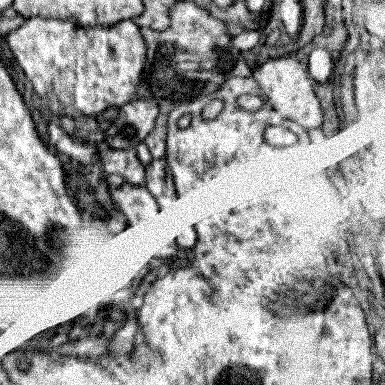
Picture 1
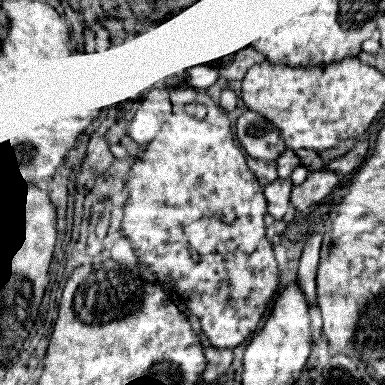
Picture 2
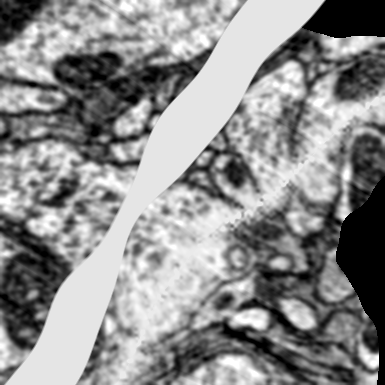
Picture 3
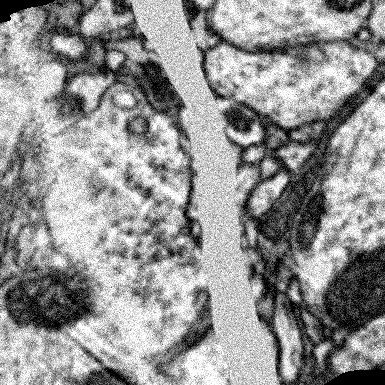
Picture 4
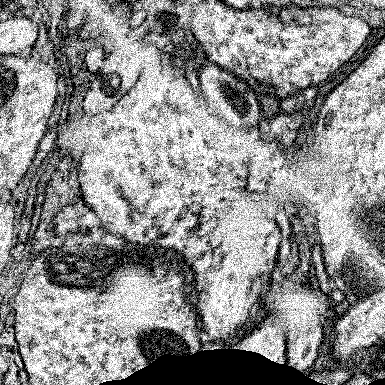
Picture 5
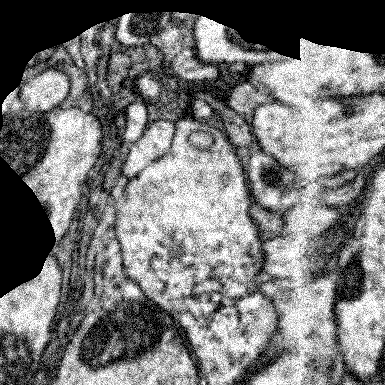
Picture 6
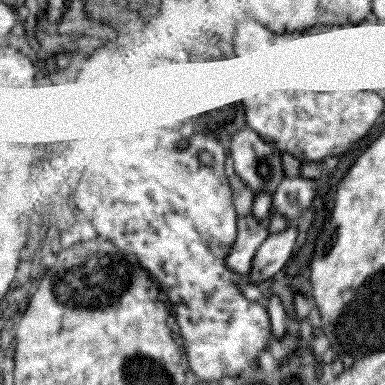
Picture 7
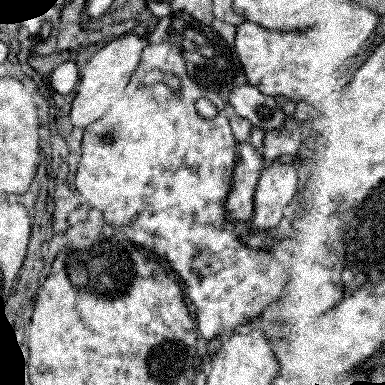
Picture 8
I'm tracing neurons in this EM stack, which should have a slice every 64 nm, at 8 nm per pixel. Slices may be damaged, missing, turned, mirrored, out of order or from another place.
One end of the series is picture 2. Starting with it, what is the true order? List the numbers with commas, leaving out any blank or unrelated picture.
2, 6, 3, 4, 5, 7, 8, 1

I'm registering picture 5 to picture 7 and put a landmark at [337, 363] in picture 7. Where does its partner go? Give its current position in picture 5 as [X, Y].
[344, 297]

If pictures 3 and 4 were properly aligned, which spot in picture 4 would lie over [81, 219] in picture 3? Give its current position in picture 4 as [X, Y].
[118, 242]

